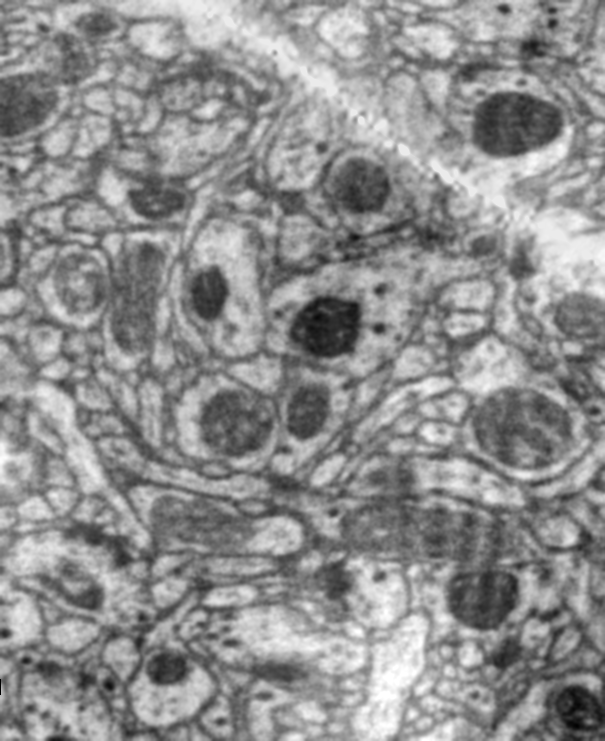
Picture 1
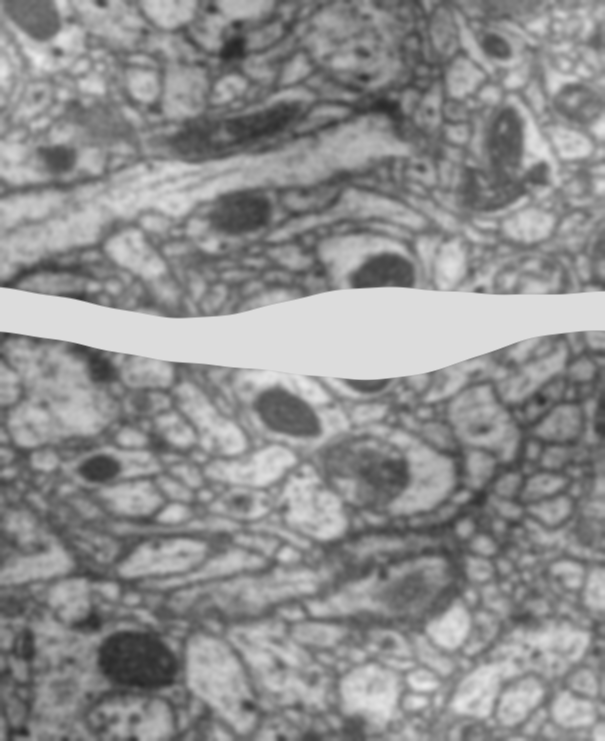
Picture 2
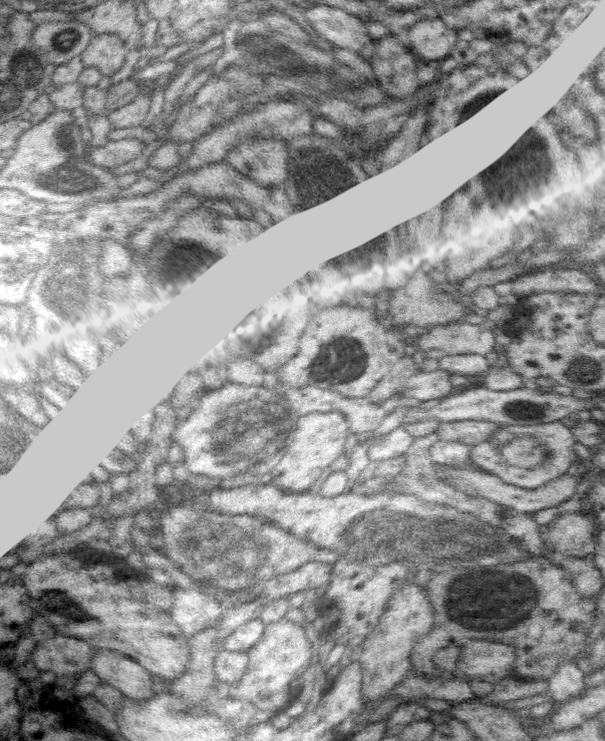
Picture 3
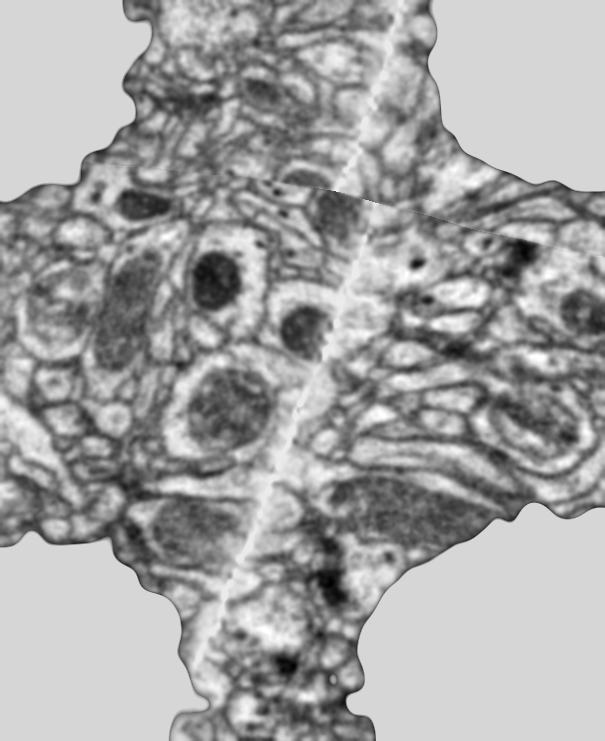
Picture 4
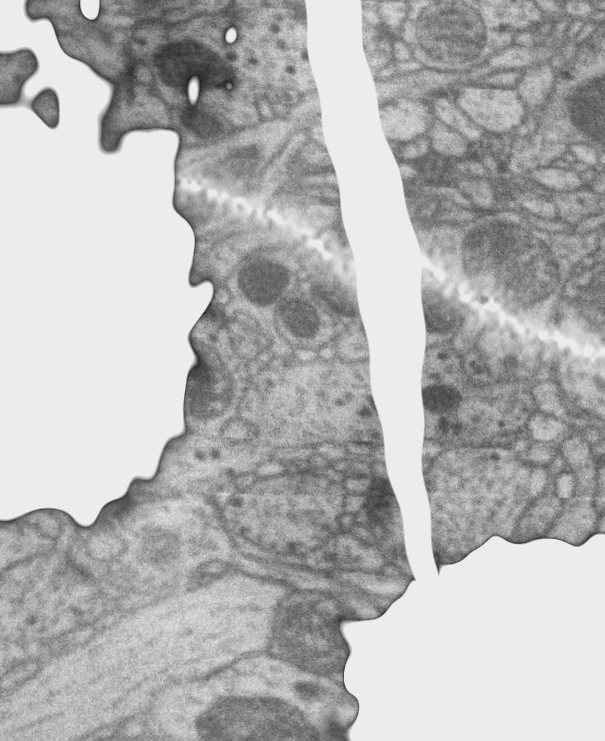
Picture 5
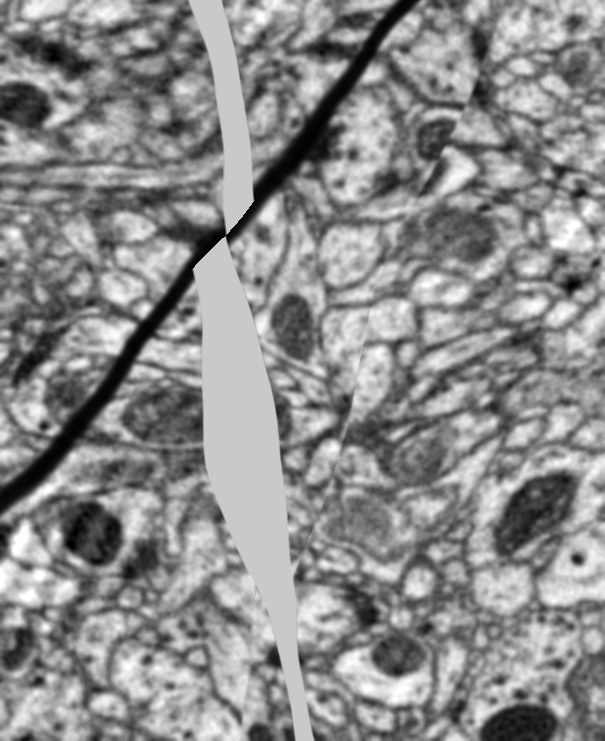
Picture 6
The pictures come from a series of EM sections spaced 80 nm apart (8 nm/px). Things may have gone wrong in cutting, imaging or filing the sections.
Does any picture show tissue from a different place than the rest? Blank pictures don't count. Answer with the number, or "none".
5

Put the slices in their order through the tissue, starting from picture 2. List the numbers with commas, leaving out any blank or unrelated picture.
2, 3, 4, 1, 6

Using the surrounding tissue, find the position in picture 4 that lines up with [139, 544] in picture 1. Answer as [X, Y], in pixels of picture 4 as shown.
[141, 561]

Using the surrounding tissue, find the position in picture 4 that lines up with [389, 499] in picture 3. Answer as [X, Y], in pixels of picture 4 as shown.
[386, 469]

